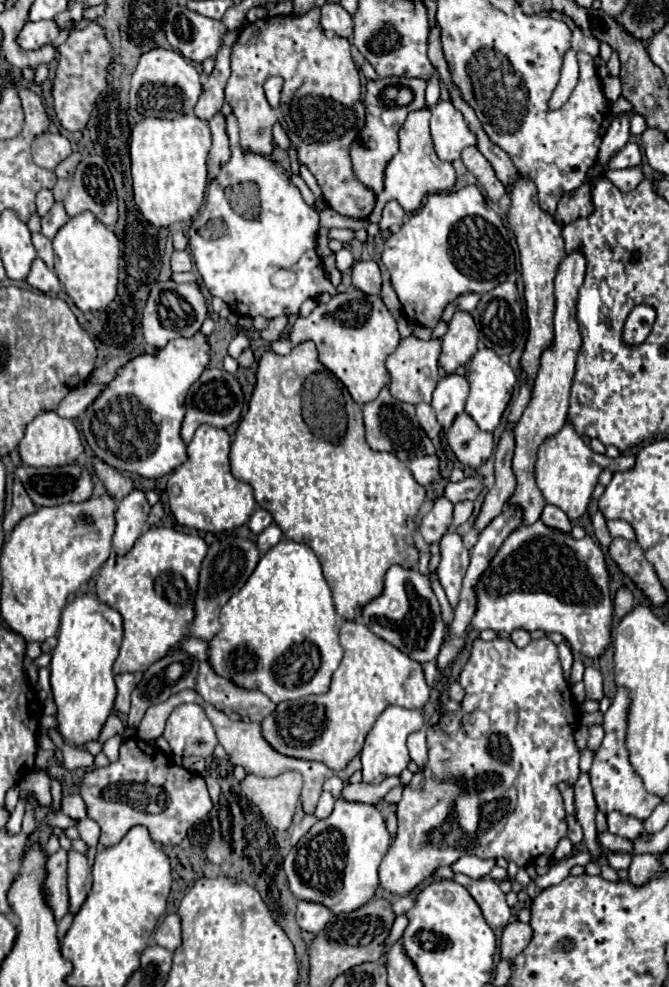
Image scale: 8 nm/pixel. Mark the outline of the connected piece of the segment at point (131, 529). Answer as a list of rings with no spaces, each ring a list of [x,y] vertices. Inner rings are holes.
[[[134,489],[126,495],[116,509],[116,531],[112,539],[112,549],[118,555],[124,555],[132,549],[134,541],[142,535],[146,519],[150,513],[150,505],[146,501],[144,491]]]

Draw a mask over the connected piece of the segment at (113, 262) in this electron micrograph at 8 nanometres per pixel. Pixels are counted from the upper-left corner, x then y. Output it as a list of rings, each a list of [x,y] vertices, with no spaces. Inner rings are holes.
[[[84,211],[56,233],[52,239],[56,261],[54,271],[62,281],[68,297],[80,311],[104,309],[116,297],[118,269],[120,269],[120,241],[104,223],[100,223],[90,211]]]

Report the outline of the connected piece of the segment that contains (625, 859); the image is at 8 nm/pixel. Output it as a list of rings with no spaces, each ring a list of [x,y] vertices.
[[[604,851],[604,857],[608,861],[608,865],[612,869],[626,869],[630,865],[630,853],[612,853],[612,851]]]

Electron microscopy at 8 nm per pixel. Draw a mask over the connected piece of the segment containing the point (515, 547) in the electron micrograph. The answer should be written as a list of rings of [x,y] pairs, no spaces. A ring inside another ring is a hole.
[[[536,521],[534,525],[528,527],[520,527],[514,533],[510,533],[510,537],[502,543],[498,553],[490,561],[488,569],[476,583],[474,591],[478,605],[474,617],[470,619],[468,627],[470,631],[484,631],[484,629],[506,631],[506,633],[512,633],[514,629],[558,631],[572,645],[572,649],[580,651],[586,657],[598,657],[610,645],[612,601],[608,589],[608,571],[604,553],[588,535],[576,541],[566,533],[546,527],[542,521]]]

